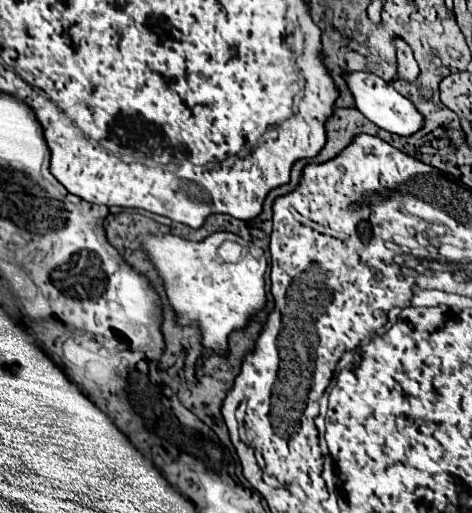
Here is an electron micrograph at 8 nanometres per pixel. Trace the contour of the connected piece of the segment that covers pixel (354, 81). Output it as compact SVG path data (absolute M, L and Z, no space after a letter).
M346 72L344 80L348 84L348 90L354 96L356 108L368 120L372 120L376 126L380 126L380 128L384 128L388 132L400 134L400 136L410 136L410 134L418 132L422 128L424 120L422 120L422 114L414 108L414 104L408 98L404 98L392 84L384 82L380 76L370 74L370 72L350 72L350 74Z

